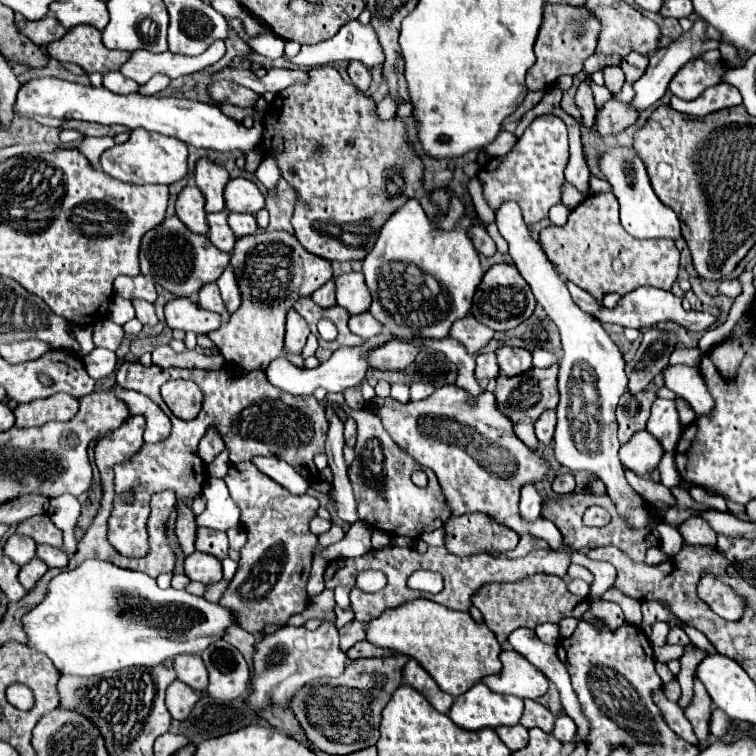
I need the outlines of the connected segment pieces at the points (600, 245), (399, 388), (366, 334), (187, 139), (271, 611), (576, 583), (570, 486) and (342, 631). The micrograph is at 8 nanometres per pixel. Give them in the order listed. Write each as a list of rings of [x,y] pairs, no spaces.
[[[611,192],[589,194],[579,208],[573,208],[565,226],[541,230],[539,242],[555,268],[597,300],[607,292],[627,294],[639,286],[669,290],[677,280],[679,250],[673,240],[631,238],[619,222],[619,204]]]
[[[393,384],[393,386],[391,386],[391,398],[397,400],[397,402],[403,402],[403,404],[411,402],[409,386],[405,386],[405,384]]]
[[[363,312],[359,316],[351,316],[349,328],[351,328],[351,332],[357,332],[357,336],[361,336],[363,340],[377,336],[383,330],[383,326],[369,312]]]
[[[37,78],[21,86],[17,96],[17,112],[27,118],[35,118],[45,126],[59,128],[65,120],[85,120],[97,122],[103,126],[123,124],[127,128],[145,128],[149,132],[157,132],[163,136],[173,136],[183,140],[185,144],[193,144],[195,148],[211,148],[219,152],[249,152],[261,140],[261,124],[255,122],[253,128],[245,128],[241,122],[225,116],[217,106],[203,104],[187,98],[157,98],[143,96],[139,92],[131,92],[125,96],[113,94],[107,88],[81,86],[75,82],[65,82],[59,78]]]
[[[253,462],[231,464],[223,480],[241,510],[241,526],[247,534],[247,544],[241,550],[239,570],[229,580],[219,602],[227,604],[227,608],[235,608],[243,630],[259,634],[265,624],[283,624],[309,604],[305,586],[311,574],[313,548],[317,546],[317,536],[309,530],[309,520],[315,516],[319,500],[309,494],[293,496],[255,468]]]
[[[567,580],[567,590],[577,594],[577,596],[587,596],[589,594],[589,584],[583,580]]]
[[[561,474],[553,480],[553,492],[559,494],[559,496],[567,496],[567,494],[573,494],[575,492],[575,478],[571,474]]]
[[[353,620],[351,624],[339,628],[339,636],[341,636],[341,650],[347,652],[353,644],[365,640],[365,624]]]

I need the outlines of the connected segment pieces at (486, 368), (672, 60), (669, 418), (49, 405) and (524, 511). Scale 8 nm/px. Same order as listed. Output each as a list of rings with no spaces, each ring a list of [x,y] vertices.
[[[487,352],[477,356],[477,370],[475,370],[475,378],[477,380],[491,380],[499,376],[499,364],[497,364],[497,354],[495,352]]]
[[[699,18],[699,20],[695,20],[695,24],[693,24],[693,28],[691,28],[689,32],[683,32],[683,34],[681,34],[677,40],[673,40],[669,46],[659,48],[657,52],[649,54],[649,68],[647,68],[647,72],[633,84],[633,86],[635,86],[635,100],[631,102],[631,106],[639,108],[639,112],[645,110],[645,108],[649,108],[651,104],[655,104],[655,102],[665,94],[665,90],[669,88],[671,78],[677,74],[677,70],[679,70],[681,66],[685,66],[689,60],[701,58],[707,50],[719,48],[719,42],[711,40],[711,38],[705,34],[705,30],[707,30],[707,24],[705,24],[705,20]]]
[[[657,398],[651,408],[647,430],[663,444],[665,452],[673,452],[677,446],[677,404],[673,400]]]
[[[55,394],[47,400],[35,400],[31,404],[19,404],[15,408],[17,428],[31,428],[31,426],[43,426],[45,422],[59,420],[67,422],[77,414],[79,400],[71,394]]]
[[[525,484],[521,488],[521,504],[519,504],[521,516],[525,520],[537,520],[541,512],[541,504],[543,504],[543,498],[535,488],[535,484]]]

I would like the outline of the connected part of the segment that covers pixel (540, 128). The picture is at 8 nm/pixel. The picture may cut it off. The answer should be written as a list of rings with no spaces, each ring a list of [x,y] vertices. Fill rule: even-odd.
[[[543,114],[535,118],[519,142],[507,156],[491,158],[487,168],[481,168],[477,178],[483,184],[483,194],[491,208],[499,208],[499,204],[507,200],[515,200],[521,206],[525,224],[535,224],[547,218],[549,208],[559,204],[559,188],[565,180],[563,170],[569,160],[569,144],[567,144],[567,126],[561,118],[553,114]]]

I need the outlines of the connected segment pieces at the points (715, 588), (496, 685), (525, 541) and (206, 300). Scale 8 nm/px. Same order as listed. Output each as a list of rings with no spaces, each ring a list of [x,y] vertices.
[[[701,572],[701,592],[699,598],[721,618],[739,620],[745,614],[747,602],[733,588],[717,580],[711,572]]]
[[[515,650],[501,652],[503,670],[495,676],[483,678],[483,682],[497,694],[511,694],[523,700],[537,700],[549,690],[547,676],[535,668],[527,658]]]
[[[525,534],[525,536],[521,536],[517,548],[505,552],[505,556],[507,556],[507,558],[519,558],[519,556],[525,556],[527,552],[533,552],[533,550],[539,550],[539,548],[547,548],[547,546],[549,546],[549,544],[547,544],[545,540],[539,540],[539,538],[535,538],[535,536]]]
[[[215,282],[211,284],[205,284],[199,292],[199,304],[205,308],[205,310],[211,310],[211,312],[217,312],[217,314],[227,314],[227,308],[225,308],[225,302],[221,300],[221,294],[219,294],[219,288]]]

